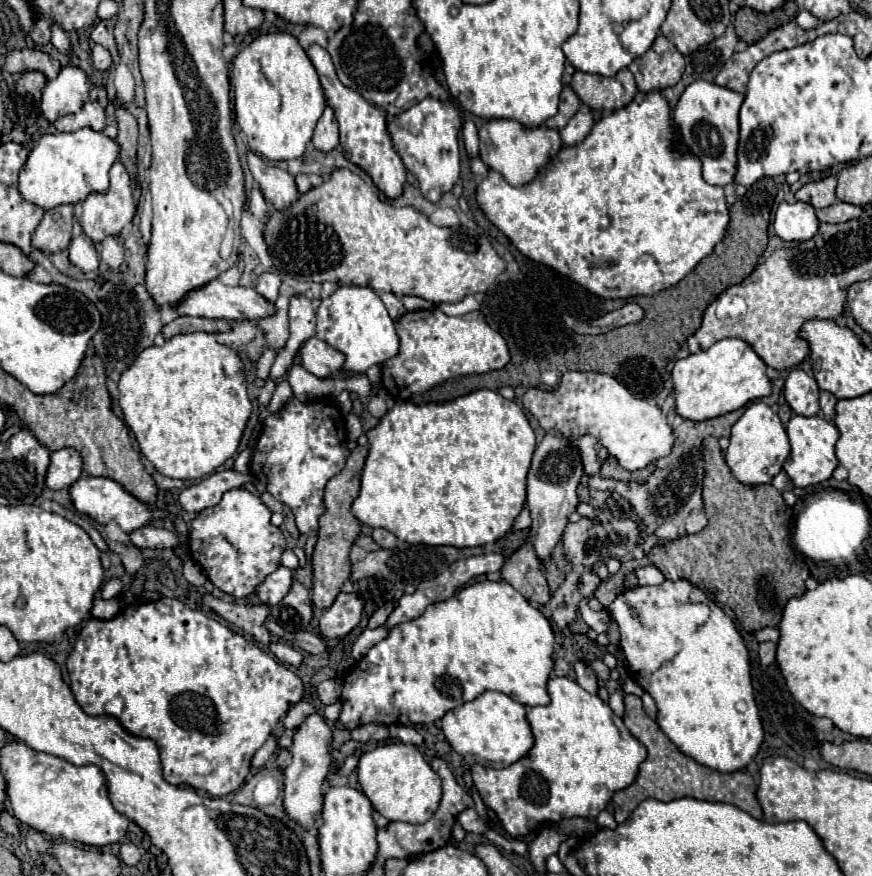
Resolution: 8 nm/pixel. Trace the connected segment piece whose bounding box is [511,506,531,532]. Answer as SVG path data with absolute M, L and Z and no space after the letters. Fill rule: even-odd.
M525 506L525 508L521 510L521 514L515 518L511 532L517 532L517 530L527 530L529 526L531 526L531 516L529 516L529 508Z

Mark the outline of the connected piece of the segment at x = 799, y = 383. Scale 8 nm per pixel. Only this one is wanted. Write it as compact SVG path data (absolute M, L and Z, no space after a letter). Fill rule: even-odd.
M803 370L789 372L783 394L795 414L815 416L819 412L819 386L815 384L815 378Z

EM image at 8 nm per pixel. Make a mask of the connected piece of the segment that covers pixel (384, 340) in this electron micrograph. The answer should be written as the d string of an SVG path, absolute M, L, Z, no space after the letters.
M339 286L331 296L321 300L315 316L315 336L347 356L345 372L363 374L369 366L381 364L399 352L399 336L395 332L395 324L389 318L379 294L369 286Z

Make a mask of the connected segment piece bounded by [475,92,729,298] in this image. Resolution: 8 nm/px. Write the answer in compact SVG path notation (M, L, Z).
M651 92L647 94L645 100L641 102L631 102L621 110L615 110L607 116L603 116L593 130L587 134L587 138L575 146L565 146L543 170L537 172L537 176L525 184L525 186L511 186L505 182L505 178L495 172L489 170L489 174L485 176L485 180L479 182L477 186L477 204L483 210L483 214L513 242L513 246L527 256L533 262L545 264L553 270L557 270L559 274L571 278L573 282L581 284L583 288L587 288L589 292L601 296L601 298L633 298L633 296L653 296L665 288L675 286L679 280L683 280L697 264L701 258L705 258L707 254L713 252L715 244L723 238L725 228L729 224L729 210L727 210L727 202L725 202L725 194L721 186L711 186L703 180L701 176L701 164L695 156L691 156L683 146L675 148L675 128L671 124L671 110L667 100L661 96L661 92Z

